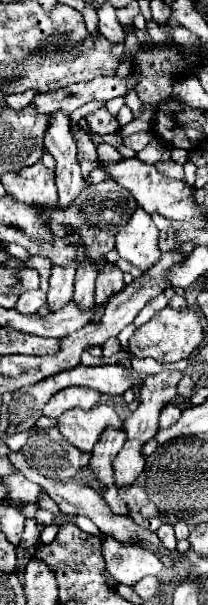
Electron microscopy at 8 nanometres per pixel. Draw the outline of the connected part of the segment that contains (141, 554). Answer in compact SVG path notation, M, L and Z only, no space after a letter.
M76 516L70 522L77 525L81 530L102 538L102 554L105 556L105 564L109 574L119 584L133 584L145 576L157 576L163 568L159 558L133 542L119 542L112 536L99 532L97 526L84 516Z

